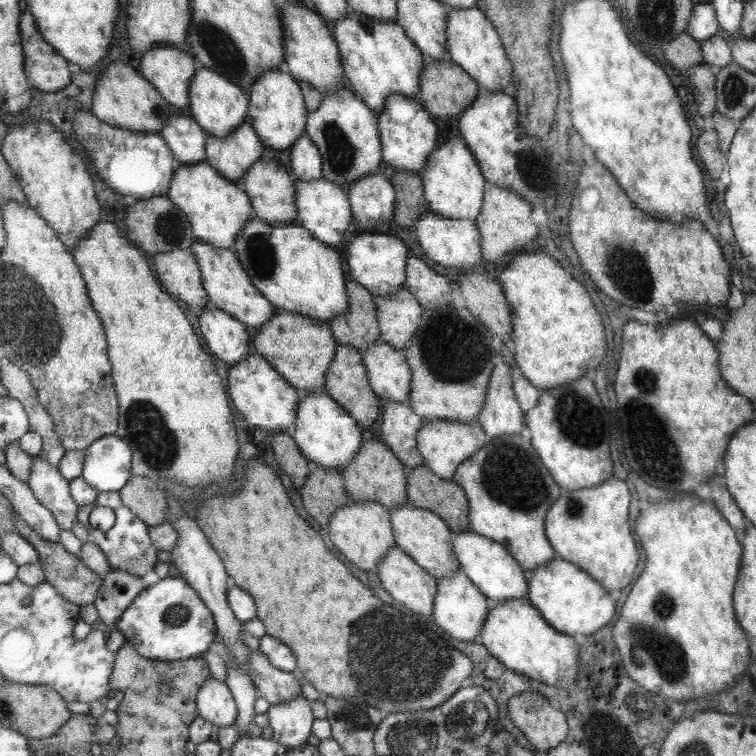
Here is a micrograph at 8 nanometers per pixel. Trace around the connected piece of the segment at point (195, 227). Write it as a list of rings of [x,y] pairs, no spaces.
[[[204,160],[193,164],[177,164],[165,198],[186,215],[194,240],[216,248],[231,249],[235,237],[239,236],[239,231],[248,222],[246,192],[235,188]]]

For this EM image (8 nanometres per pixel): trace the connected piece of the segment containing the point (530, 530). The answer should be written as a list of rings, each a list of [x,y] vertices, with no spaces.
[[[527,434],[501,435],[492,438],[491,444],[485,443],[477,449],[471,457],[462,462],[455,471],[452,481],[465,491],[469,503],[470,530],[475,531],[485,538],[501,543],[510,554],[519,561],[523,570],[533,571],[539,565],[547,564],[555,556],[553,547],[546,537],[546,516],[551,504],[559,498],[559,488],[551,480],[549,472],[543,468],[543,464],[537,458],[538,452],[531,446]]]

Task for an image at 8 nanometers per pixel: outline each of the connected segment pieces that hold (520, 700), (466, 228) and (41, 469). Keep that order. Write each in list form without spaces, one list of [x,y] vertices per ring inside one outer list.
[[[537,692],[514,695],[508,701],[507,709],[512,724],[537,751],[555,750],[569,736],[565,714],[555,710],[547,698]]]
[[[427,210],[418,217],[414,223],[414,234],[423,253],[433,263],[445,268],[464,268],[467,272],[479,270],[481,260],[481,247],[479,247],[479,230],[473,221],[450,220],[441,218],[433,211]]]
[[[35,456],[33,459],[35,459],[35,465],[33,466],[31,476],[29,476],[28,483],[35,493],[35,498],[39,500],[41,506],[45,506],[51,512],[51,516],[53,516],[61,530],[70,531],[76,518],[78,506],[73,502],[69,494],[68,481],[59,475],[55,467],[47,465],[45,460],[39,458],[39,456]]]

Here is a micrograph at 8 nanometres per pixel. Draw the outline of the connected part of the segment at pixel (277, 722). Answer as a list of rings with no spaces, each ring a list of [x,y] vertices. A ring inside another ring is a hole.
[[[303,696],[281,705],[270,706],[266,715],[268,726],[273,731],[270,739],[272,742],[288,750],[299,749],[307,744],[313,716]]]

